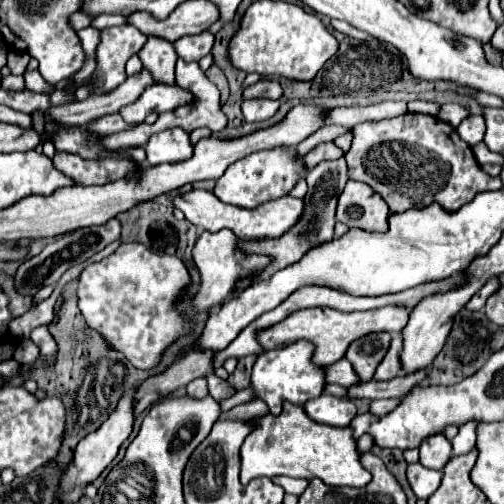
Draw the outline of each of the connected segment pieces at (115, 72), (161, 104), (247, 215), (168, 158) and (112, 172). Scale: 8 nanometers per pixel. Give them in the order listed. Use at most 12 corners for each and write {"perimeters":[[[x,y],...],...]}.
{"perimeters":[[[133,26],[101,30],[97,92],[117,88],[147,36]],[[151,84],[119,114],[139,124],[151,112],[169,112],[191,94],[173,86]],[[209,190],[177,194],[173,206],[197,228],[241,240],[279,238],[305,204],[283,196],[255,210]],[[181,128],[165,130],[145,144],[147,164],[189,160],[193,146]],[[55,154],[53,164],[81,186],[121,180],[129,160]]]}

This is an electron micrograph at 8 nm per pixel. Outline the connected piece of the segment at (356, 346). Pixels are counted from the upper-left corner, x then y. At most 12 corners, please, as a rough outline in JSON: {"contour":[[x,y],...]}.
{"contour":[[389,332],[349,344],[345,358],[361,380],[373,378],[385,356]]}

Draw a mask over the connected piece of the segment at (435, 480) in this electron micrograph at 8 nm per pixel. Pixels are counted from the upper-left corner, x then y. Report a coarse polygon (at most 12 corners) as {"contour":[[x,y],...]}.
{"contour":[[421,464],[407,468],[417,498],[429,498],[439,488],[441,470]]}

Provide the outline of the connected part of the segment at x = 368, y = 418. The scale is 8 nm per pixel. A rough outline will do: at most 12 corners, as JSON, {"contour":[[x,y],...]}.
{"contour":[[373,414],[355,416],[349,424],[353,428],[353,436],[359,438],[365,434],[365,426],[377,416]]}

